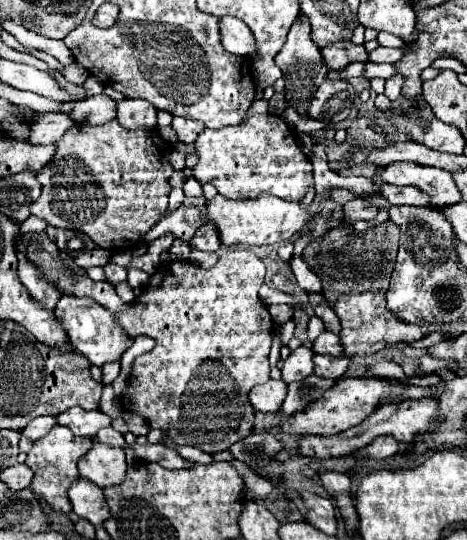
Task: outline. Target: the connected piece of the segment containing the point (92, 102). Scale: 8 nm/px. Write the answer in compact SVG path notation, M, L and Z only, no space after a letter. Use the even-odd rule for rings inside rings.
M100 93L94 97L86 97L82 101L76 101L70 117L78 121L80 125L102 125L116 117L116 101L108 95Z

